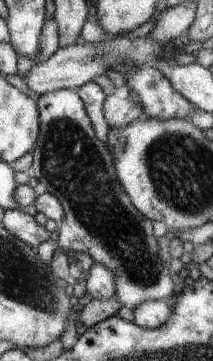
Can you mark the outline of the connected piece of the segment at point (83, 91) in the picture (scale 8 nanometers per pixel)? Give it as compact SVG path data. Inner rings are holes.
M89 81L80 88L75 89L77 96L84 101L85 108L88 115L91 117L92 124L95 126L96 135L100 137L101 142L107 145L107 138L109 138L109 124L103 118L103 102L106 98L103 89L95 82Z

